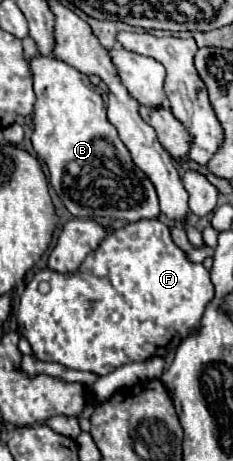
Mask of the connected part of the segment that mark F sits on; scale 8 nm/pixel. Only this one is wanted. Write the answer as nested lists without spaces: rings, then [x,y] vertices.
[[[139,219],[135,223],[127,223],[121,229],[115,229],[113,233],[109,233],[105,239],[101,239],[99,247],[95,251],[91,251],[87,255],[85,261],[81,263],[77,273],[71,275],[63,275],[63,273],[51,273],[51,271],[39,271],[33,281],[25,287],[25,293],[21,295],[21,303],[17,309],[17,323],[21,325],[21,335],[29,341],[33,355],[41,361],[55,361],[61,363],[69,369],[77,369],[77,371],[89,371],[95,375],[107,375],[111,371],[115,371],[117,367],[125,365],[125,363],[135,363],[135,361],[145,361],[151,357],[159,357],[165,353],[165,347],[175,339],[175,341],[183,341],[187,339],[193,331],[201,329],[201,319],[205,309],[213,303],[215,299],[215,287],[211,283],[209,271],[203,267],[203,263],[193,263],[189,261],[187,253],[183,249],[179,249],[171,235],[169,235],[169,227],[165,223],[161,223],[159,219]]]

